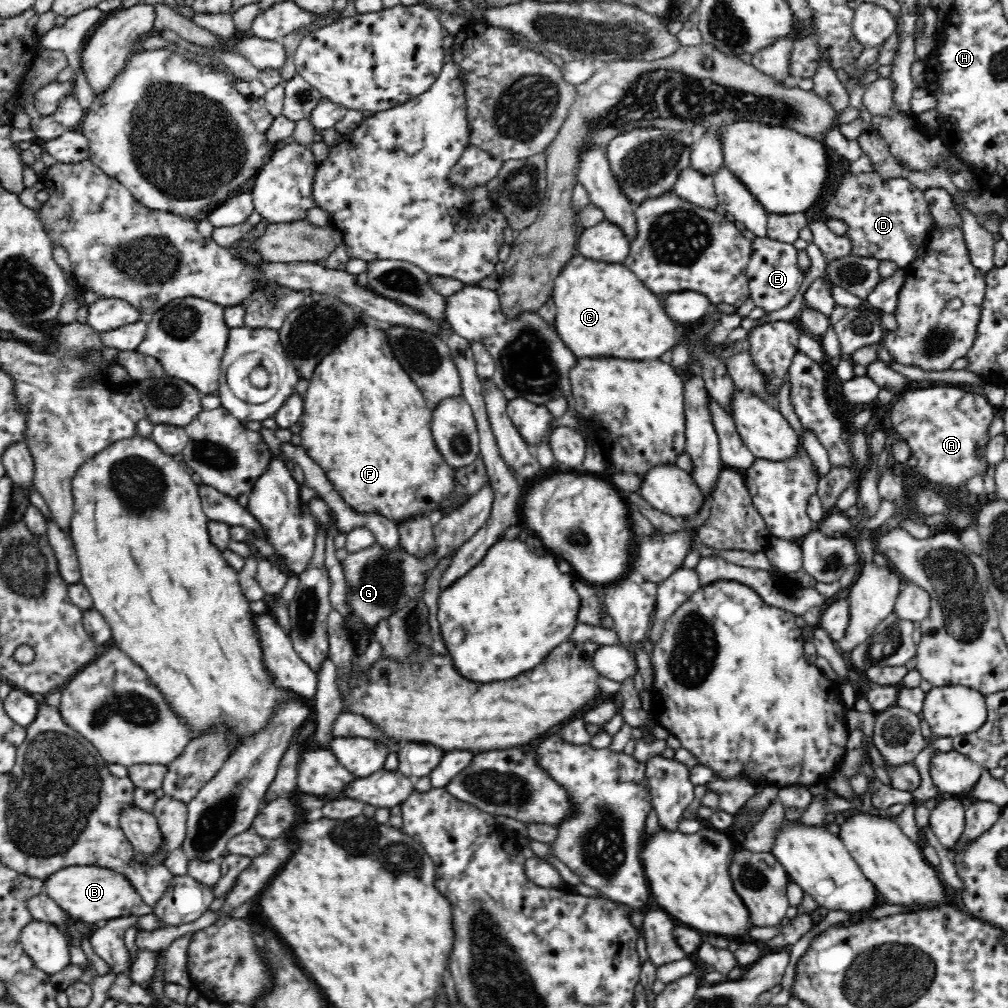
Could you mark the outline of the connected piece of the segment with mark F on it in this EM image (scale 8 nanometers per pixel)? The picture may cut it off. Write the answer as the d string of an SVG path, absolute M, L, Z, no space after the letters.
M361 318L361 320L355 325L355 328L351 329L350 333L347 333L346 338L342 339L340 344L336 346L332 352L328 352L326 356L318 362L314 374L312 374L308 381L309 385L306 391L306 396L303 398L304 412L300 417L302 425L302 429L299 432L301 445L306 449L306 453L314 459L314 462L322 468L326 477L332 483L334 490L341 494L344 502L356 512L375 511L382 516L387 516L390 520L393 520L396 523L404 522L404 520L414 518L414 516L422 516L422 514L436 518L442 500L450 498L450 494L454 492L455 469L451 468L446 463L446 460L442 459L442 453L438 451L438 447L436 447L436 443L434 443L434 437L432 437L431 433L433 411L430 411L427 408L425 398L420 392L420 389L393 355L392 349L388 344L386 329L372 327L364 321L364 318Z

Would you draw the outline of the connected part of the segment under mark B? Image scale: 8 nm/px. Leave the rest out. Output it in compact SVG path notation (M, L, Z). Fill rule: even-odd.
M74 865L62 868L42 881L42 890L70 917L89 924L99 925L112 918L133 913L135 916L152 913L152 907L142 901L142 897L126 875L109 868L92 865Z

